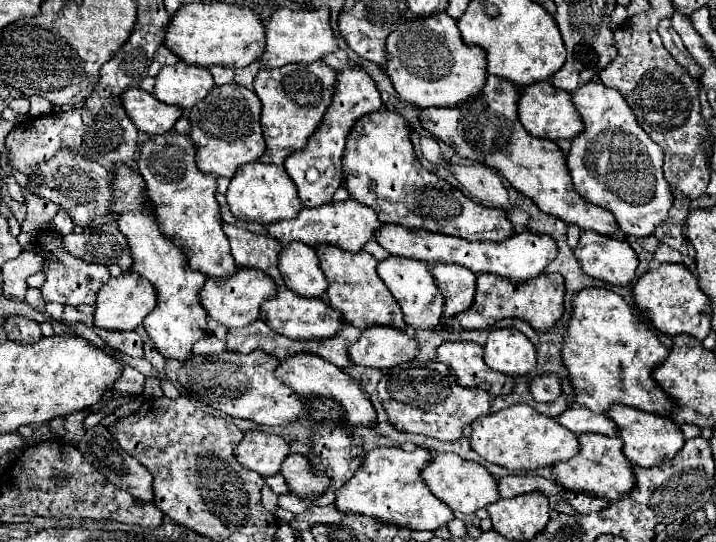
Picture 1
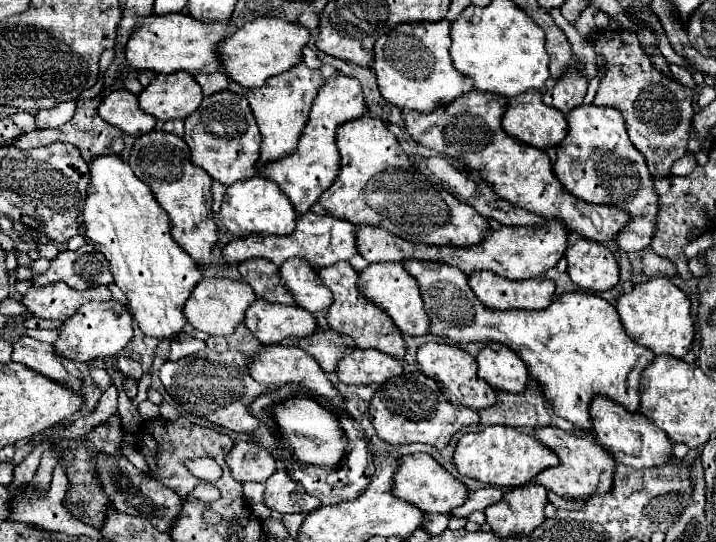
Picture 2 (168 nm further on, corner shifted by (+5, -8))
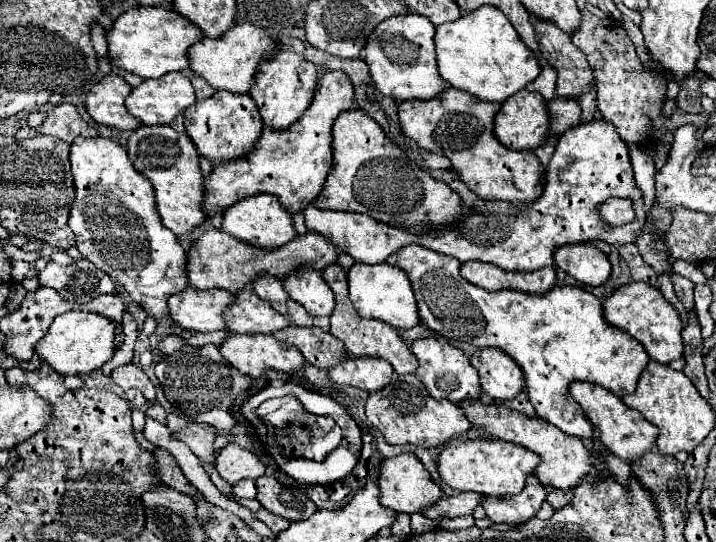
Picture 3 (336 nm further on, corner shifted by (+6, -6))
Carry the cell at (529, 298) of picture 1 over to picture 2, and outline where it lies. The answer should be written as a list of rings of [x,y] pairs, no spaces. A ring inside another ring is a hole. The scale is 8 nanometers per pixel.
[[[474,272],[468,284],[476,298],[494,310],[544,310],[554,300],[554,280],[550,278],[512,282],[492,272]]]

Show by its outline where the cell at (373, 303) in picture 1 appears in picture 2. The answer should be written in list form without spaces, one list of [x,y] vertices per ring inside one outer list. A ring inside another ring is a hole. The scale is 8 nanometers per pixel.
[[[340,262],[340,264],[334,264],[334,266],[320,268],[318,276],[322,278],[322,282],[334,294],[334,300],[332,300],[328,312],[326,312],[326,320],[328,320],[328,326],[332,330],[350,336],[358,348],[376,348],[376,350],[388,352],[390,356],[404,358],[406,346],[404,346],[404,340],[402,340],[402,332],[396,328],[392,318],[382,308],[374,306],[374,302],[370,302],[360,292],[358,272],[352,268],[350,262]]]

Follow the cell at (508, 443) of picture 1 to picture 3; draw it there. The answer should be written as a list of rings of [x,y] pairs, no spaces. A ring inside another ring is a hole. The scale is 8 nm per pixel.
[[[455,438],[437,456],[439,478],[443,484],[451,486],[457,492],[477,492],[481,496],[493,498],[519,494],[525,486],[527,474],[531,474],[537,468],[537,462],[537,454],[505,440]]]

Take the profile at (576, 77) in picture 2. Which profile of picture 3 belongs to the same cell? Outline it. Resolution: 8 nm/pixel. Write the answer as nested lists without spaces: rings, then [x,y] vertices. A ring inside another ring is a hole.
[[[553,98],[549,102],[549,138],[561,136],[565,130],[579,124],[581,108],[573,98]]]

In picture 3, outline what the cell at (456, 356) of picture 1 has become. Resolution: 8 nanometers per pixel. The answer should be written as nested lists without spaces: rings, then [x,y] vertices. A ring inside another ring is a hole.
[[[433,338],[415,340],[411,350],[419,360],[419,368],[417,368],[415,376],[425,384],[429,396],[447,398],[451,402],[461,402],[465,398],[481,398],[479,374],[469,364],[469,358],[463,354],[463,350],[459,350],[459,348],[451,346],[451,344],[441,344],[437,340],[433,340]]]

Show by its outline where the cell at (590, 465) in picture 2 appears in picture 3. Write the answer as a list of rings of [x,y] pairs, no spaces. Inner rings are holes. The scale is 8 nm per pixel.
[[[463,400],[459,402],[459,408],[465,412],[467,420],[485,436],[485,438],[497,438],[507,440],[513,444],[519,444],[527,450],[533,450],[541,462],[535,468],[535,476],[543,486],[553,486],[563,492],[571,490],[581,482],[585,472],[589,472],[589,450],[579,438],[563,434],[557,426],[541,420],[541,418],[529,418],[517,410],[509,410],[503,404],[485,404],[481,400]]]

